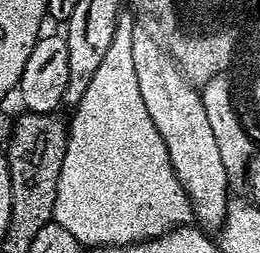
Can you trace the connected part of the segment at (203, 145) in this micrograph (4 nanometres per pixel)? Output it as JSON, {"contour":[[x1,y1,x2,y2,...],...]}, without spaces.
{"contour":[[135,27,132,34,132,59,136,83,140,85,140,98,144,98,148,118,152,118,156,130,160,130,160,138,164,138,164,146,168,146,168,158,190,200,193,219,203,229,221,229,228,207,226,195,232,191,232,185,226,179,224,161,220,159,216,137,212,134,212,125,208,123,208,113,204,111,201,91,186,79,179,61,166,51,163,42,143,28]]}

